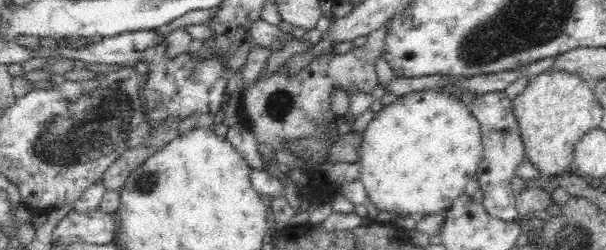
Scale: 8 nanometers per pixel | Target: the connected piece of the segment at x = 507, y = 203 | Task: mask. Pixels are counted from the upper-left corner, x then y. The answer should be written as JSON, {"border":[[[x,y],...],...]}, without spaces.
{"border":[[[504,91],[487,92],[483,95],[475,95],[468,107],[472,115],[480,122],[484,146],[484,158],[476,172],[480,184],[479,189],[484,191],[482,207],[495,219],[512,221],[518,216],[518,212],[511,181],[516,177],[517,169],[526,159],[521,129],[513,113],[513,100],[508,99]]]}

